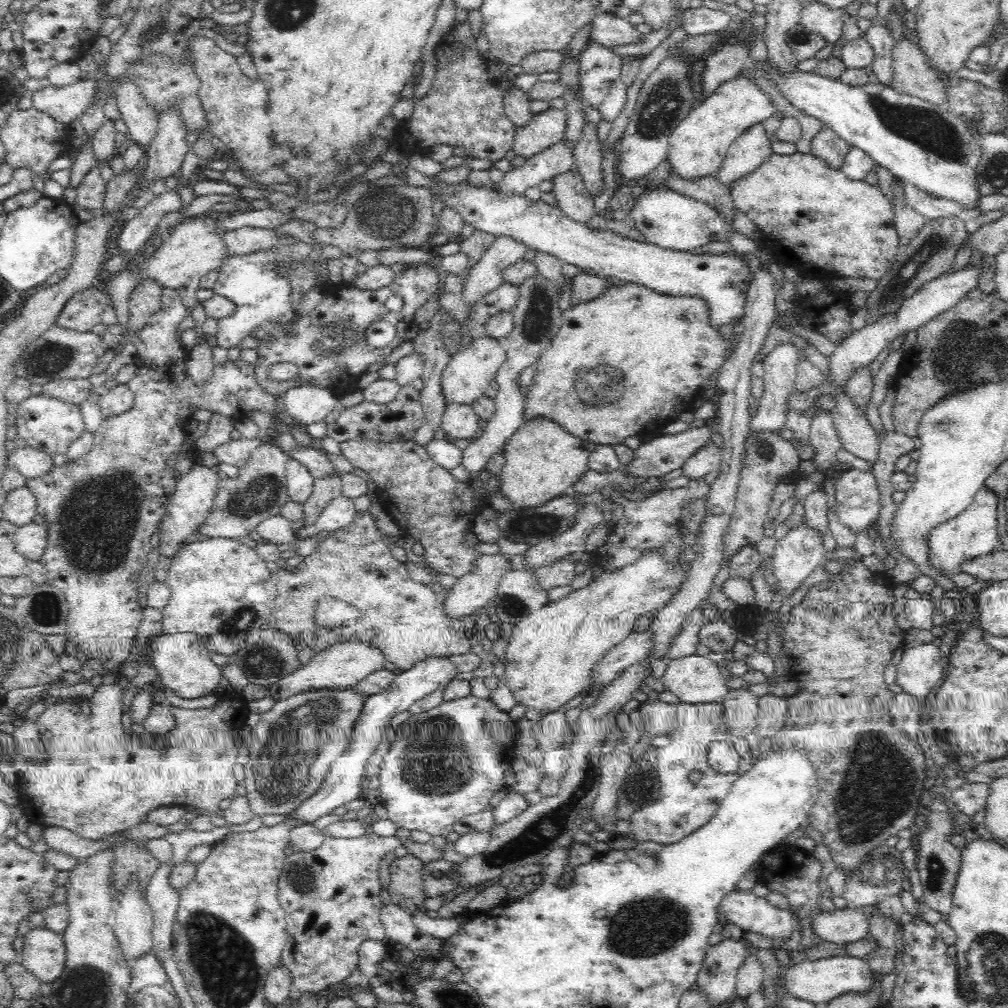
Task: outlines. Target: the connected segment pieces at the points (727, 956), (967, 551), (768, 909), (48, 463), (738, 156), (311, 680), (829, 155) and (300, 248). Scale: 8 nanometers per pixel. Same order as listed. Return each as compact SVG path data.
M723 939L706 952L695 984L706 993L710 1006L729 1002L734 996L737 970L747 955L741 939Z
M982 487L974 496L972 504L960 514L937 524L929 534L931 547L930 565L944 568L952 576L959 564L967 560L992 553L999 545L998 537L998 502L1000 495L988 487Z
M734 889L721 900L718 914L728 922L740 926L746 933L755 932L772 938L790 937L795 923L788 910L778 909L750 890Z
M26 445L7 453L5 466L21 474L26 480L41 477L53 470L51 456L41 450Z
M762 122L751 124L730 144L717 180L730 188L734 180L756 170L773 154L772 144Z
M349 640L346 643L340 643L333 648L325 649L321 654L316 654L312 658L312 661L304 667L301 667L297 672L286 676L283 680L280 680L276 685L271 688L271 697L275 701L287 700L289 697L295 696L298 693L304 693L309 691L316 691L318 689L325 689L326 691L338 690L338 689L350 689L356 690L357 685L365 680L366 677L375 674L376 672L386 669L387 659L384 652L380 648L372 647L369 644L363 642L357 642Z
M825 124L822 130L811 142L811 154L818 159L824 160L828 169L840 171L843 166L843 160L846 159L851 147L840 139L833 130L830 130Z
M298 243L294 246L284 246L264 252L256 252L252 256L230 256L218 271L220 279L215 288L216 295L224 296L238 305L236 312L228 318L220 319L217 324L218 346L222 348L232 348L242 344L246 338L254 336L256 328L262 324L286 324L296 317L296 310L292 307L292 290L290 283L286 279L280 279L276 275L275 264L278 261L294 261L296 265L304 258L308 257L314 250L311 243Z

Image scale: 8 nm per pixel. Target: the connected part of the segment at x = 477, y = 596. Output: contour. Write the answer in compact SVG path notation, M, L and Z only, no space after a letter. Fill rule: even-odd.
M500 552L495 554L483 554L476 557L473 560L473 565L471 569L457 579L456 584L452 586L447 592L444 593L445 600L444 605L446 605L446 611L448 611L449 616L458 616L471 620L481 611L483 606L486 606L488 602L491 602L498 592L498 586L500 586L500 580L512 572L514 566L512 565L512 557L506 559L506 555Z

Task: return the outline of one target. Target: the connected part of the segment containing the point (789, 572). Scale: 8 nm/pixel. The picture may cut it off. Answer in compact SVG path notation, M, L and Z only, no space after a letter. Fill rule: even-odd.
M805 518L777 539L773 548L773 572L783 586L783 598L823 562L825 552L822 535Z

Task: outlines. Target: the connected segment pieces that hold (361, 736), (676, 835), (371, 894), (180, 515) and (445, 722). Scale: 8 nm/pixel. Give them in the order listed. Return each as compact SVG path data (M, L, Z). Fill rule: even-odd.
M445 655L428 656L424 661L419 661L413 668L400 672L391 686L382 693L369 696L353 724L351 741L345 752L331 765L331 768L323 781L323 784L308 800L305 800L296 808L287 819L302 819L304 822L310 822L329 814L333 808L343 806L347 802L357 798L360 792L360 781L365 775L367 761L372 757L374 751L384 740L385 726L396 716L396 714L409 710L418 700L425 698L428 694L439 689L446 689L450 682L453 682L459 674L457 665L450 657Z
M647 699L640 704L638 710L643 724L639 744L658 774L660 794L652 804L632 814L629 836L639 842L674 844L701 827L728 794L734 781L753 768L752 752L744 737L727 733L726 725L721 720L722 704L682 703L673 706L659 699ZM713 741L726 741L738 751L741 764L736 772L716 773L708 765L708 750ZM693 770L704 773L699 783L693 784L687 779Z
M374 831L358 838L334 838L325 834L323 843L314 851L296 851L291 856L287 855L278 884L279 902L286 914L285 931L288 936L281 960L292 971L295 990L317 993L330 984L348 979L357 969L360 946L366 940L388 943L380 918L383 905L380 901L378 868L385 854L402 845L404 839L398 835L381 837Z
M197 463L188 474L184 474L175 482L174 492L168 498L168 506L161 521L160 550L162 555L174 556L184 547L184 545L178 545L178 542L194 533L195 528L210 512L220 481L216 473L213 469Z
M464 696L411 714L395 732L375 780L378 782L377 799L386 808L387 818L398 828L426 832L432 837L446 836L464 816L489 809L490 798L506 788L504 773L510 770L516 755L513 752L515 724L508 715L507 706L499 710L491 699Z

